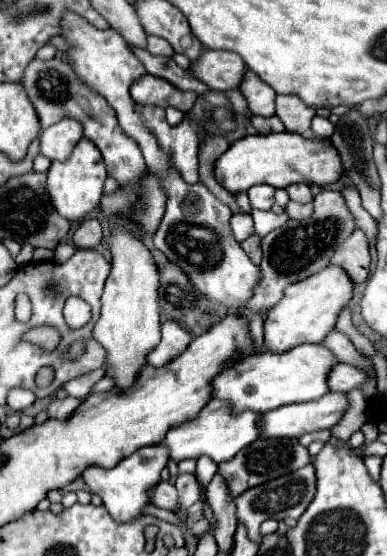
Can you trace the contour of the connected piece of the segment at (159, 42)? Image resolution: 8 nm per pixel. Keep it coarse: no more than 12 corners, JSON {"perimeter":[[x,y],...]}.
{"perimeter":[[149,37],[147,51],[151,55],[173,57],[173,47],[161,37]]}

